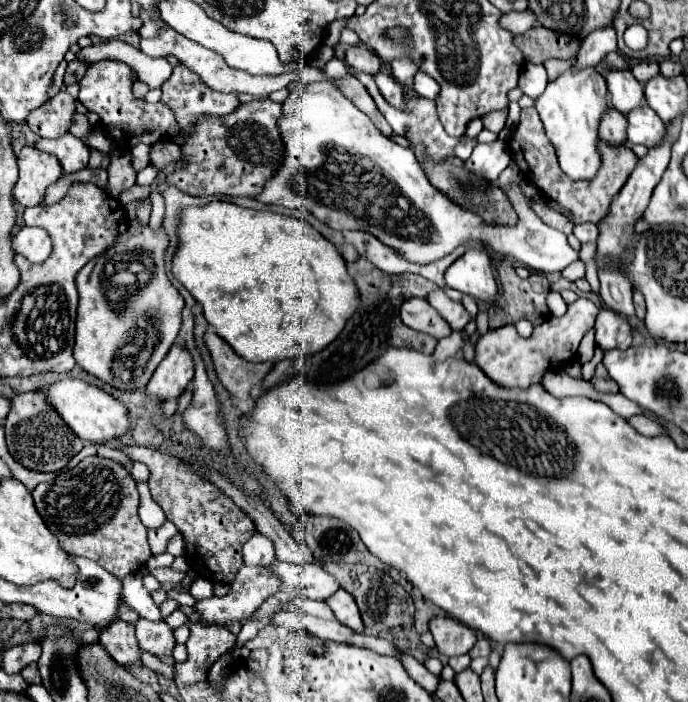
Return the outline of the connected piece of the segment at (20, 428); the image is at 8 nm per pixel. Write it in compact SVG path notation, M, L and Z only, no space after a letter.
M26 392L12 398L12 408L8 412L4 428L8 452L14 456L16 462L26 464L28 470L56 472L82 450L82 440L48 408L40 392Z

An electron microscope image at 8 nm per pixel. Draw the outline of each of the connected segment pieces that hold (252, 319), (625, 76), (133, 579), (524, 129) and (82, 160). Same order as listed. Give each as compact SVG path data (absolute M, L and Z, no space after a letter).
M214 200L204 206L180 208L180 212L178 212L178 250L172 258L172 274L202 304L204 316L206 316L208 324L212 324L216 328L216 334L220 338L224 338L240 356L244 356L250 362L268 362L268 360L276 362L276 360L284 360L284 358L298 358L304 354L320 352L340 334L346 320L352 316L352 312L360 304L356 284L348 276L344 258L340 256L338 248L332 242L328 242L318 230L314 230L308 222L296 220L290 216L282 216L282 214L274 214L274 212L266 212L266 210L242 208L234 202L222 202L222 200Z
M606 70L604 72L608 94L612 100L612 106L620 110L622 114L628 114L630 110L638 108L644 98L644 86L634 80L634 74L630 70Z
M142 572L130 574L122 582L122 600L126 606L130 606L134 612L138 612L142 618L148 620L160 620L160 610L150 598L148 590L142 586Z
M524 108L522 110L520 122L518 122L518 126L514 128L514 132L510 136L508 146L512 150L512 158L520 166L522 174L530 182L534 182L546 198L556 200L564 208L568 208L574 214L574 224L584 224L584 222L598 224L598 220L608 216L612 198L622 190L622 186L626 184L628 176L632 174L632 170L638 162L636 154L626 144L608 146L606 140L598 138L598 150L602 152L602 168L598 170L598 176L594 176L594 180L578 180L578 182L570 180L562 172L562 168L558 168L558 156L554 154L554 144L550 144L550 140L546 140L542 120L538 118L538 112L534 108Z
M66 132L66 136L48 140L42 138L36 142L36 148L48 154L54 154L60 160L60 166L64 172L78 172L82 168L86 168L88 164L88 146L84 146L84 142L76 136L72 136L70 132Z

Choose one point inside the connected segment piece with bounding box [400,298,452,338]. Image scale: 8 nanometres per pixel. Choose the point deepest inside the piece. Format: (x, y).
(417, 313)

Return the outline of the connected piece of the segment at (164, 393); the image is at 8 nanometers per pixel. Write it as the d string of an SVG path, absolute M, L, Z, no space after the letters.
M174 344L162 364L156 368L154 376L146 386L146 396L158 400L176 400L184 394L186 386L194 376L194 364L190 354Z

